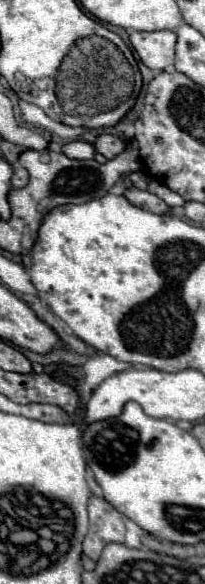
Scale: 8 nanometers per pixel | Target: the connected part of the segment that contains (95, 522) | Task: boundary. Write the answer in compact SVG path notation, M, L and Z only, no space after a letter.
M89 498L89 532L83 540L83 554L93 562L99 560L101 550L111 542L125 540L123 514L115 510L105 498Z

